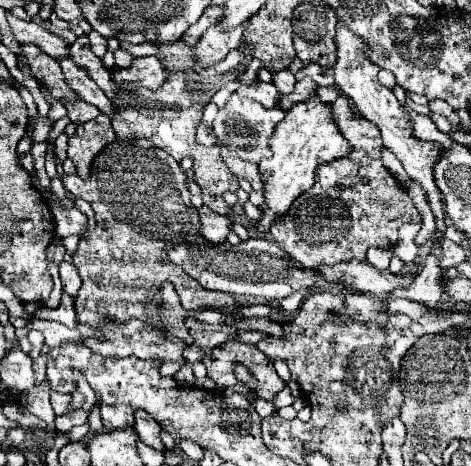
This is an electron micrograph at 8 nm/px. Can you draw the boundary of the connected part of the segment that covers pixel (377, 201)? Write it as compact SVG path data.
M344 96L332 102L332 120L348 140L352 152L320 166L316 184L300 194L290 212L270 228L274 242L304 268L348 262L352 258L364 260L370 246L392 248L402 224L422 220L404 186L382 166L380 158L372 158L372 144L382 144L378 128L366 122L366 118L352 118L352 108Z

